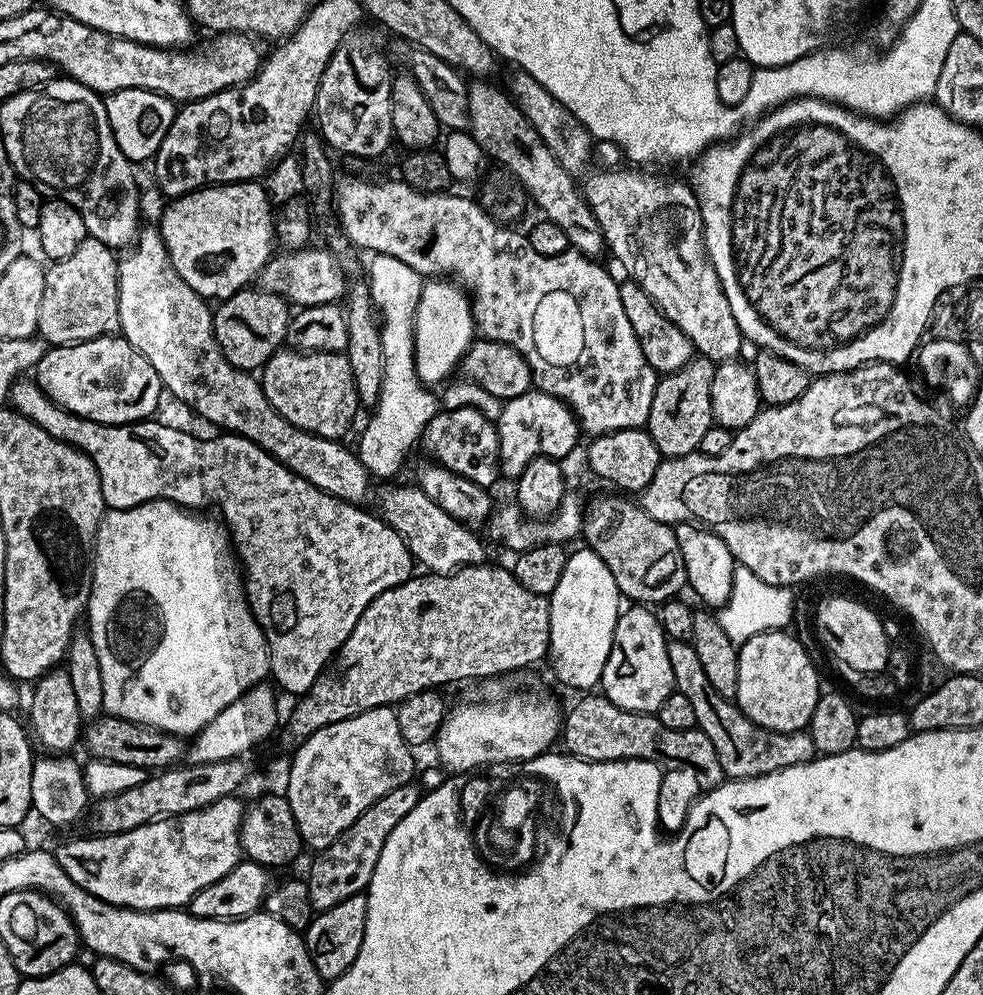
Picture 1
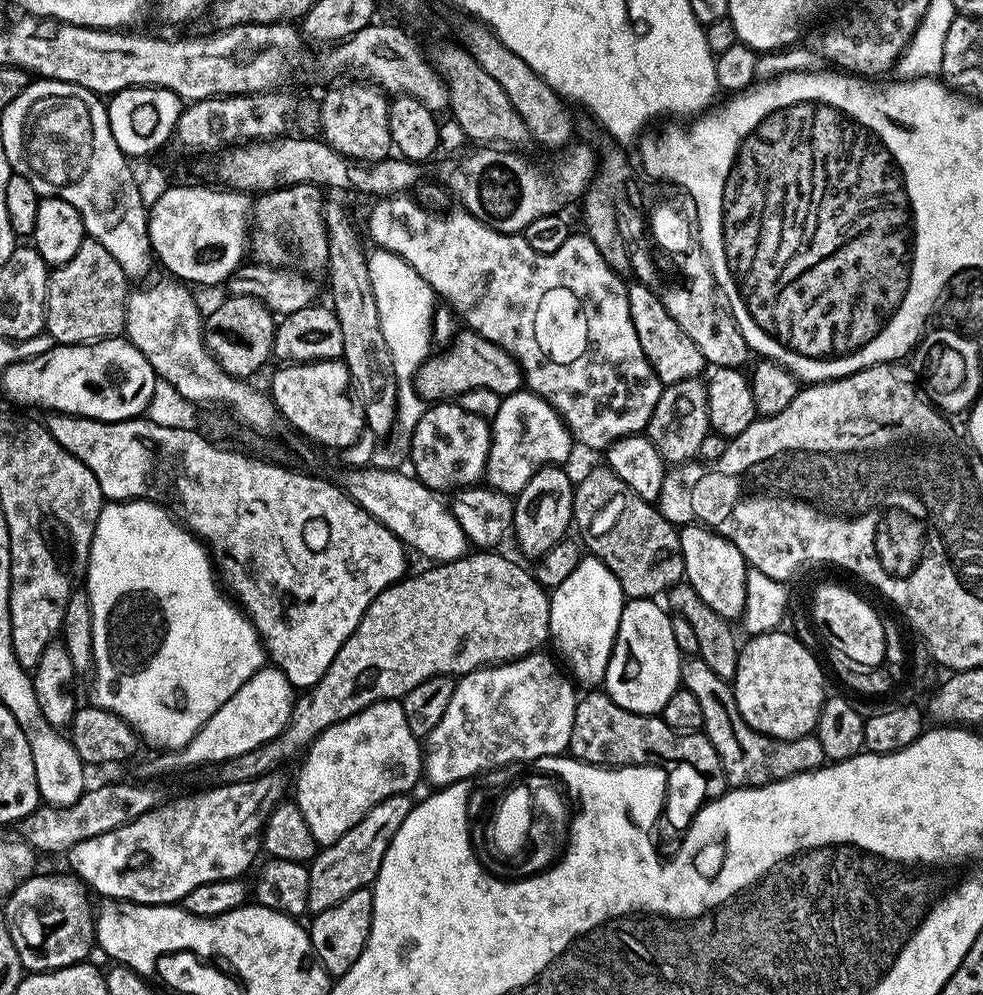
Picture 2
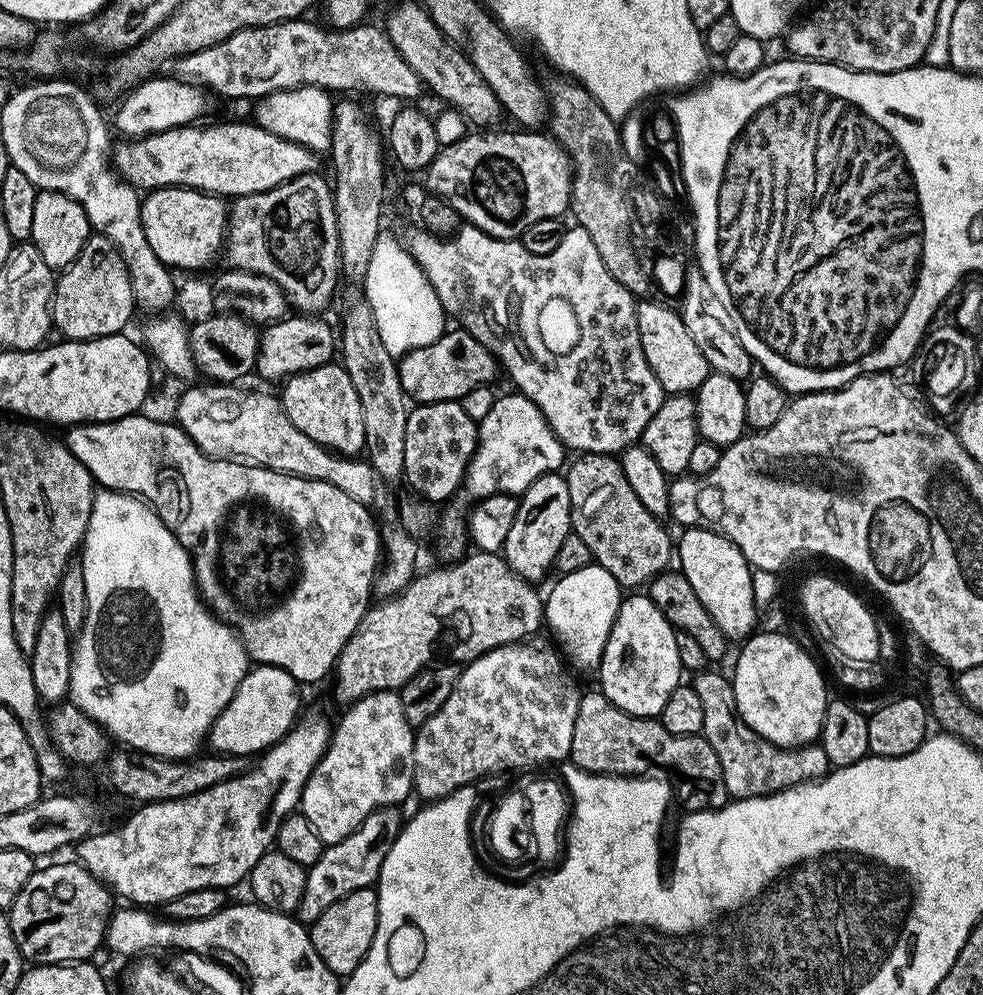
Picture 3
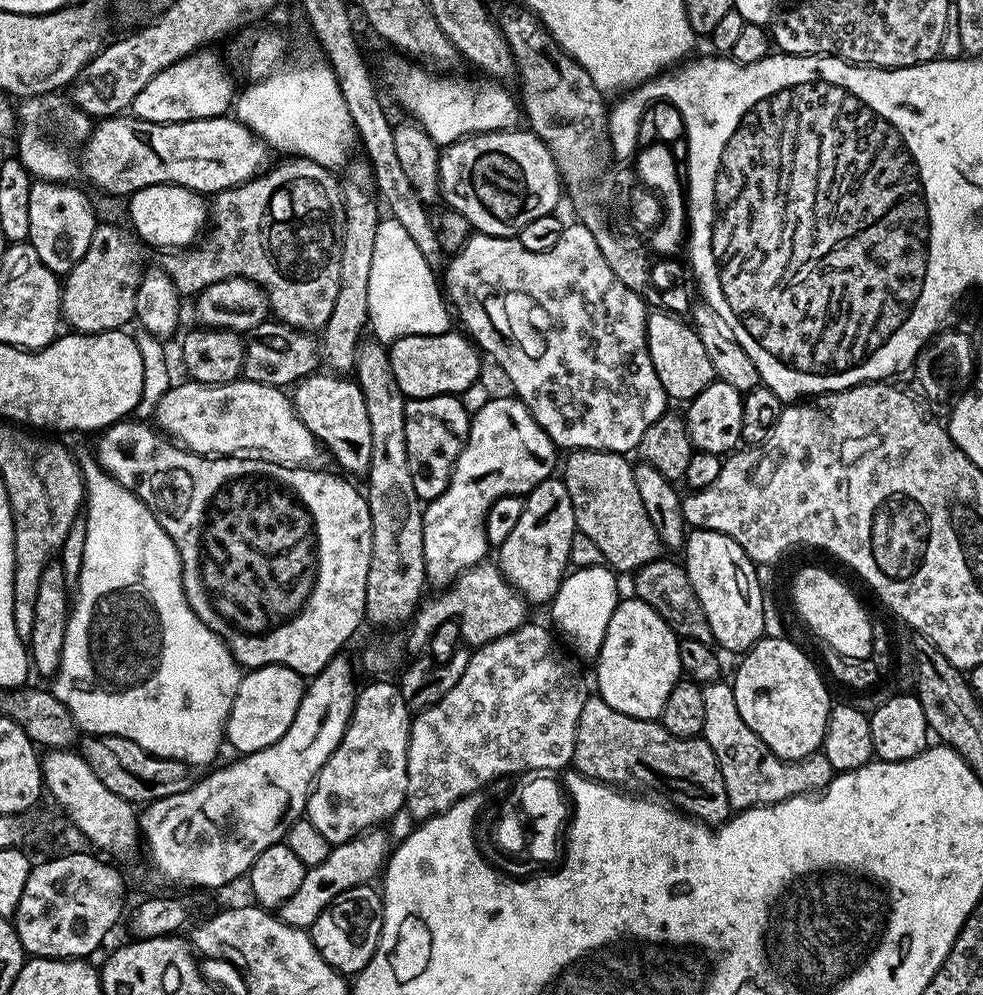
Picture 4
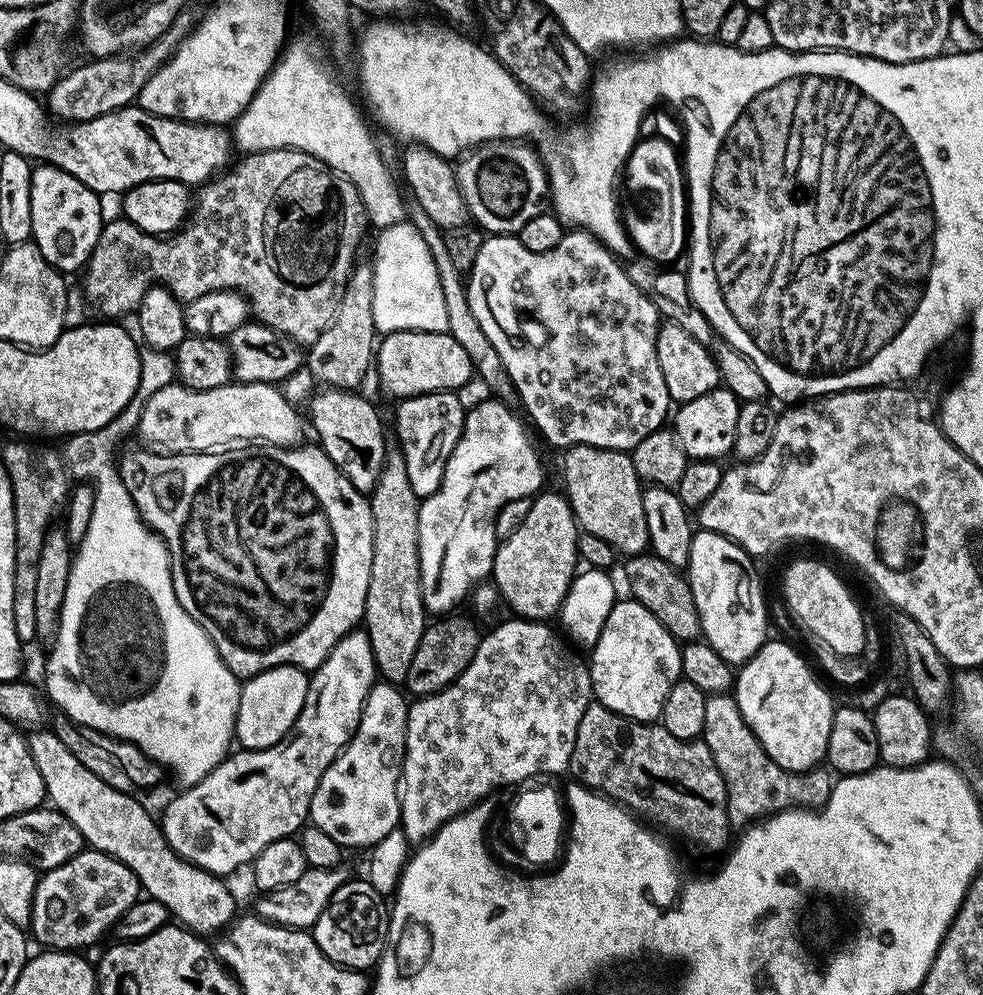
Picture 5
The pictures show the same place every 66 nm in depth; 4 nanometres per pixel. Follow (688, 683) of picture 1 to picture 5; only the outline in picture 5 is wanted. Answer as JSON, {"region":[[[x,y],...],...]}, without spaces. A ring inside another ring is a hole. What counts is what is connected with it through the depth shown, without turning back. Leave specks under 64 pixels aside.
{"region":[[[735,695],[708,697],[702,739],[710,754],[714,754],[714,762],[726,782],[729,825],[736,826],[744,819],[752,822],[757,818],[767,818],[789,808],[819,810],[830,798],[833,773],[824,766],[811,768],[809,772],[791,772],[778,766],[778,762],[762,750],[762,742],[758,742],[754,730],[750,730],[746,718],[742,718]]]}

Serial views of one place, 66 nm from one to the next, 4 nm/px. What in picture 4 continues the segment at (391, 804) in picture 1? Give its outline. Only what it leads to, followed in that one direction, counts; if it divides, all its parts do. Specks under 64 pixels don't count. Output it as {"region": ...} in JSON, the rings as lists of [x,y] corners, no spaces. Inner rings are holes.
{"region":[[[380,826],[369,828],[368,831],[361,832],[357,839],[335,845],[326,862],[307,869],[302,878],[302,886],[298,886],[298,890],[280,904],[280,920],[295,928],[311,929],[318,914],[322,914],[322,910],[326,910],[326,906],[330,906],[330,902],[338,898],[338,894],[367,885],[371,876],[379,877],[390,855],[390,843],[388,844],[388,836],[384,830]]]}

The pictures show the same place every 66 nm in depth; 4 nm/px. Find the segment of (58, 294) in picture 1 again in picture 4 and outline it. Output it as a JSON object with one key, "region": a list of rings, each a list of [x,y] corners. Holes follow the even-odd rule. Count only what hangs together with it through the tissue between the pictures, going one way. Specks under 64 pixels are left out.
{"region":[[[97,223],[86,254],[66,273],[62,280],[60,311],[62,320],[73,333],[114,332],[132,324],[136,315],[136,299],[146,263],[140,257],[142,244],[127,227]]]}

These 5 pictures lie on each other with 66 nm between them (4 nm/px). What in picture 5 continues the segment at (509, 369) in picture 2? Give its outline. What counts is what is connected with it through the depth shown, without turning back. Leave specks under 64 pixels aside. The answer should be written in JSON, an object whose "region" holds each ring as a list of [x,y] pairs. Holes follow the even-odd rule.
{"region":[[[389,332],[379,341],[374,357],[374,372],[380,375],[380,384],[395,398],[424,396],[427,392],[447,392],[461,388],[474,374],[474,369],[466,350],[449,332]]]}

